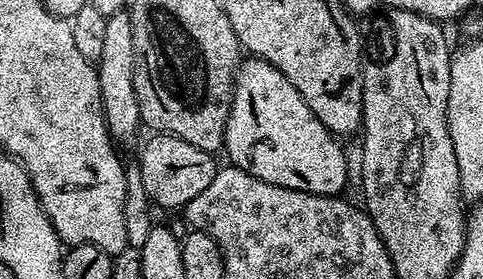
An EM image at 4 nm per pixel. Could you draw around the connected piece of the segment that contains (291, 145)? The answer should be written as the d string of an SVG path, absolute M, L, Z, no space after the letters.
M246 58L234 69L234 86L230 93L230 115L226 117L226 129L222 139L222 148L224 153L226 152L227 158L230 159L227 161L233 167L244 170L248 174L252 174L252 178L260 178L272 186L284 186L288 190L300 190L317 196L338 196L341 188L346 184L346 152L338 144L341 144L339 137L328 131L324 122L320 122L320 118L316 118L316 114L312 114L312 110L300 94L300 90L296 90L296 86L292 86L292 82L288 82L288 78L284 78L284 74L280 74L280 70L276 70L276 66L272 66L266 60Z

